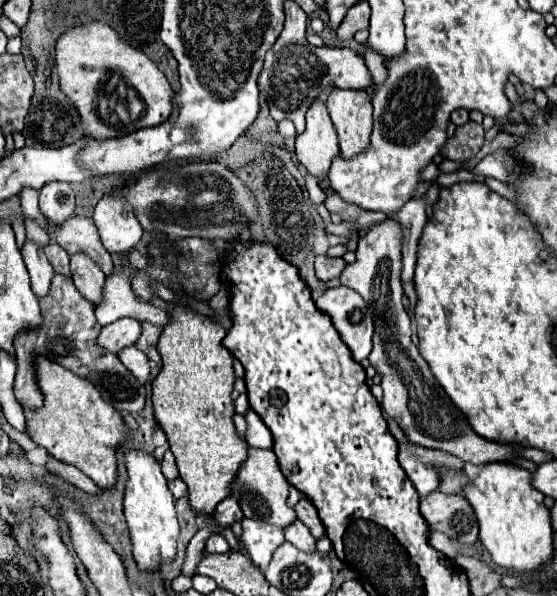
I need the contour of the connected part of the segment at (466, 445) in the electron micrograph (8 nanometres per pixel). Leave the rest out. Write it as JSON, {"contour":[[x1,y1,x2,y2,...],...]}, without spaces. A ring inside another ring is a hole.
{"contour":[[386,218,384,222,372,226,366,236,360,238,356,250,356,262,348,264,340,274,340,282,358,294,370,304,374,316,374,348,368,356,370,364,382,376,382,410,396,420,400,430,412,444,444,450,462,462,470,464,488,464,488,462,502,462,508,458,516,458,512,450,516,446,506,446,498,442,488,442,478,436,466,416,450,402,444,388,436,382,434,374,430,372,428,362,420,356,418,348,412,344,412,328,410,316,402,306,402,282,400,282,400,224,396,218]]}

